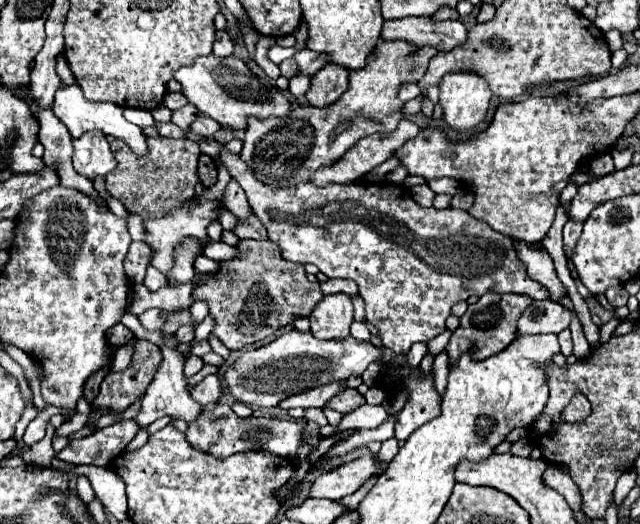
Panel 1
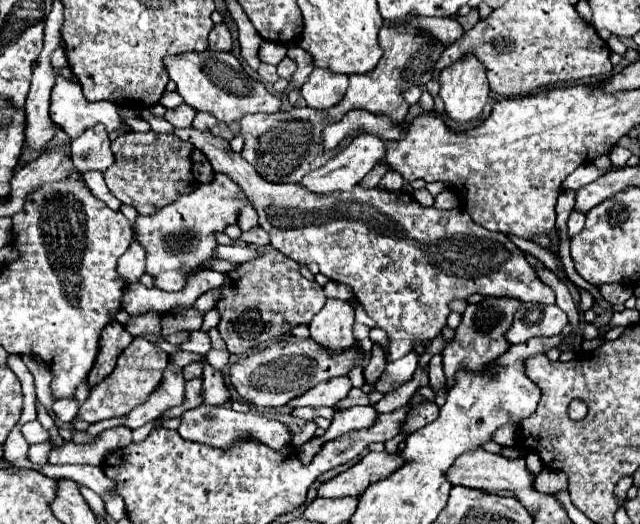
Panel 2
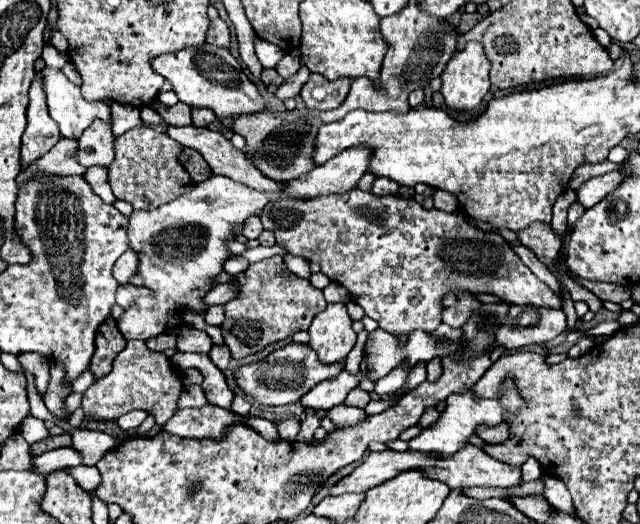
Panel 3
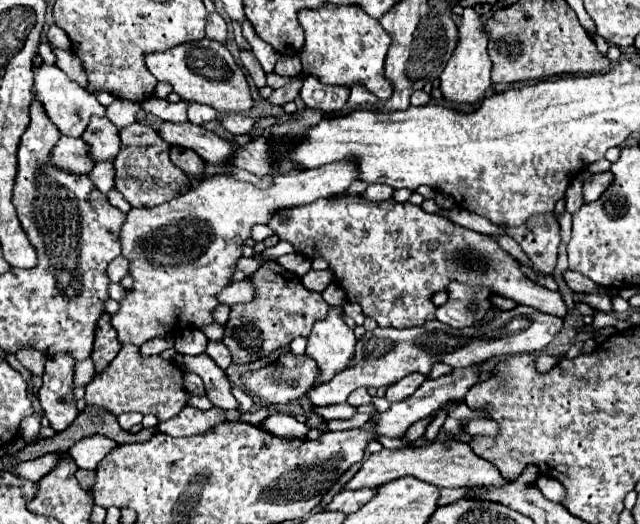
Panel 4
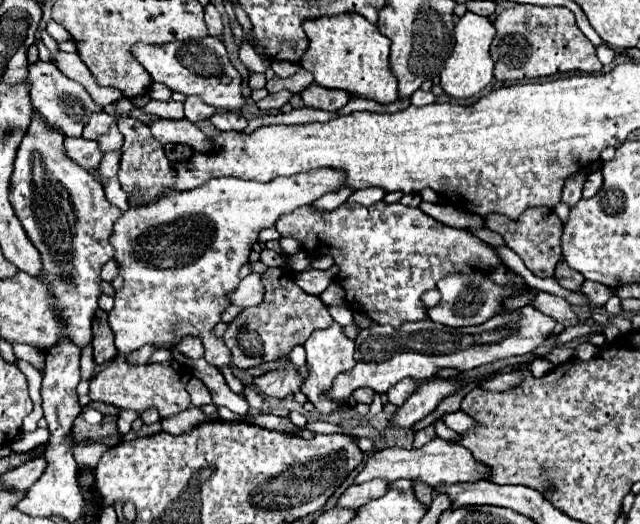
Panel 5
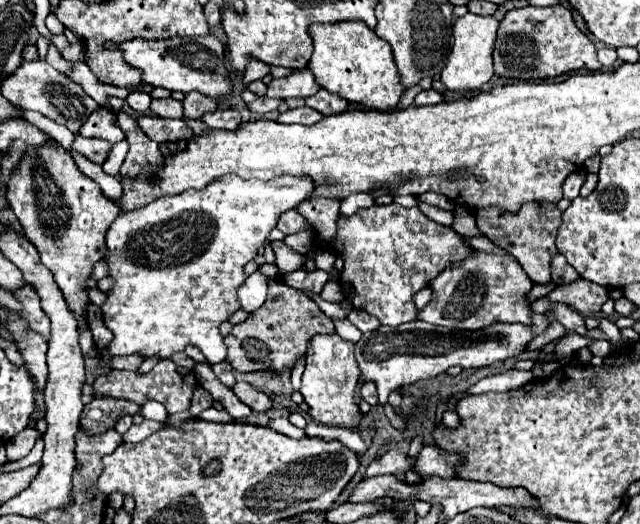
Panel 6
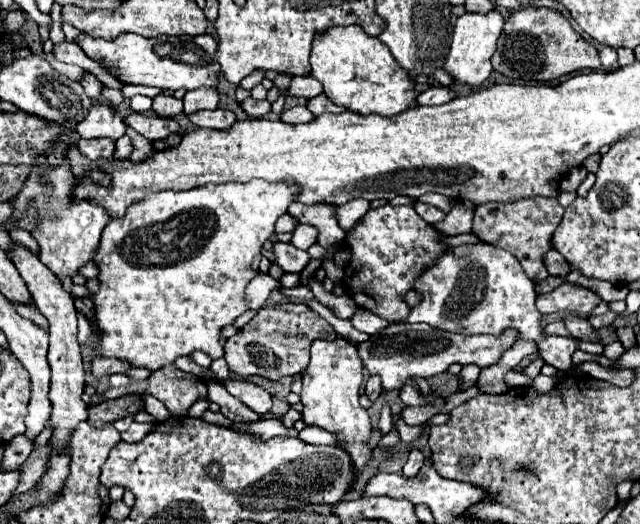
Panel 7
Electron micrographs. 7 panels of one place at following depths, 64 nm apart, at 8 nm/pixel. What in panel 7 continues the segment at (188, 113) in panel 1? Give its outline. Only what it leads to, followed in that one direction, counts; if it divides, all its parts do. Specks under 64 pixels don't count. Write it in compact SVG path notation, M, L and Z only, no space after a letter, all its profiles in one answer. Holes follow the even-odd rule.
M160 94L160 96L154 98L152 110L154 110L158 116L162 116L162 118L174 118L174 116L182 114L182 100L176 100L174 96L164 96L164 94Z

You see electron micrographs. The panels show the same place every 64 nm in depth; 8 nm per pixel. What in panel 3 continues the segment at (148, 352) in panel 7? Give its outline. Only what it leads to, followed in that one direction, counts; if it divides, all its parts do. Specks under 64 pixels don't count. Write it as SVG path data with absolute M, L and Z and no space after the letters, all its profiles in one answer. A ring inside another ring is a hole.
M348 148L322 166L314 166L300 178L282 182L284 194L290 198L316 198L324 194L344 194L356 186L370 162L368 148ZM212 176L200 184L192 186L192 192L182 194L180 198L162 204L154 210L134 210L130 214L128 224L128 246L134 250L140 258L138 274L144 278L144 288L152 290L154 296L150 298L136 298L136 302L124 310L124 314L116 320L118 330L126 340L148 340L152 336L158 336L166 332L168 321L179 317L185 312L194 312L204 316L208 310L208 304L202 302L208 290L212 290L218 282L218 274L224 270L224 262L232 258L232 252L226 244L226 240L232 240L242 234L244 222L250 216L260 216L262 208L270 202L270 198L264 192L256 192L244 184L238 184L226 176ZM212 346L212 350L208 352L210 354L210 358L212 358L212 362L220 368L220 370L226 370L228 368L228 362L230 362L230 352L228 352L228 346Z

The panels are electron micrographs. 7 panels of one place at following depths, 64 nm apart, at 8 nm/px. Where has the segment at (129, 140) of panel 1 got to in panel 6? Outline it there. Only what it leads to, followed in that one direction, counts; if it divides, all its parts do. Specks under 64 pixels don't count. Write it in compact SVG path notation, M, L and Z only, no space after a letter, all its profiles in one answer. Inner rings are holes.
M34 60L34 62L20 64L20 68L12 72L12 76L4 78L2 92L4 92L4 98L12 100L12 104L24 110L40 112L42 116L54 120L56 124L64 124L74 134L78 134L78 128L98 108L98 104L82 90L80 84L72 82L68 76L54 70L46 60Z

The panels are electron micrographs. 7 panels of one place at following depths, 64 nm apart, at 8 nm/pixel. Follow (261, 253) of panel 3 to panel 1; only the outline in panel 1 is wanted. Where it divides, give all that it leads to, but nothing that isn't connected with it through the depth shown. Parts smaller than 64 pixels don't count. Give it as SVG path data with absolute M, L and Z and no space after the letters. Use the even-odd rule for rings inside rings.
M210 242L210 244L204 248L204 256L212 258L212 260L218 260L218 262L234 260L234 258L238 256L238 248L228 246L228 244L224 244L224 242Z

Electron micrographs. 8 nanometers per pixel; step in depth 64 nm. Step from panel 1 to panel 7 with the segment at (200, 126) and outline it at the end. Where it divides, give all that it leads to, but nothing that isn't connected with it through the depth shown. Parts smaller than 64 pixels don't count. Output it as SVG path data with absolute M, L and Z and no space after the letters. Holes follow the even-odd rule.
M216 88L190 90L186 92L182 102L184 102L184 114L192 114L198 110L214 110L218 108L218 90Z

